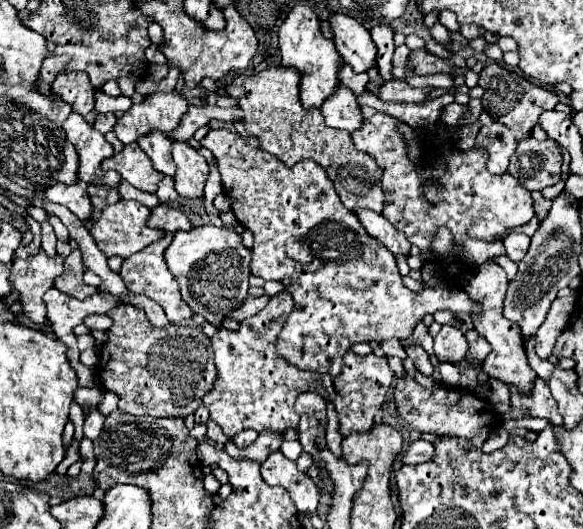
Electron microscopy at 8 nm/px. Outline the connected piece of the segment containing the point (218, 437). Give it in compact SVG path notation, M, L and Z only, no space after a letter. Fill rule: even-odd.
M209 420L207 423L207 434L206 436L213 440L219 446L224 446L227 441L228 437L224 435L220 426L212 420Z

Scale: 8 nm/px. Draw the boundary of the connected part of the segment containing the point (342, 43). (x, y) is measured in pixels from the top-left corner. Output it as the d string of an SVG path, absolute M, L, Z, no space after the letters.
M342 13L330 19L334 31L334 43L340 57L354 69L354 73L368 71L376 67L376 47L370 33L352 17Z

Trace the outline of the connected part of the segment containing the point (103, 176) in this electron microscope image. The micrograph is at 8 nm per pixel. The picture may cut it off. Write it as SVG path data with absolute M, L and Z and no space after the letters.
M70 113L70 117L64 121L62 129L66 131L66 139L76 147L78 151L78 181L92 183L92 185L106 185L110 189L116 189L122 181L116 171L104 173L100 169L100 161L106 157L112 157L112 145L104 139L102 133L98 133L94 127L90 127L82 115Z

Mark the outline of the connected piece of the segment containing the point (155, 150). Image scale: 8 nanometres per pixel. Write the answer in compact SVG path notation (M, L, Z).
M150 133L138 139L140 149L150 157L152 165L156 171L160 171L162 175L174 177L174 161L172 161L172 143L166 139L166 135L162 133Z

